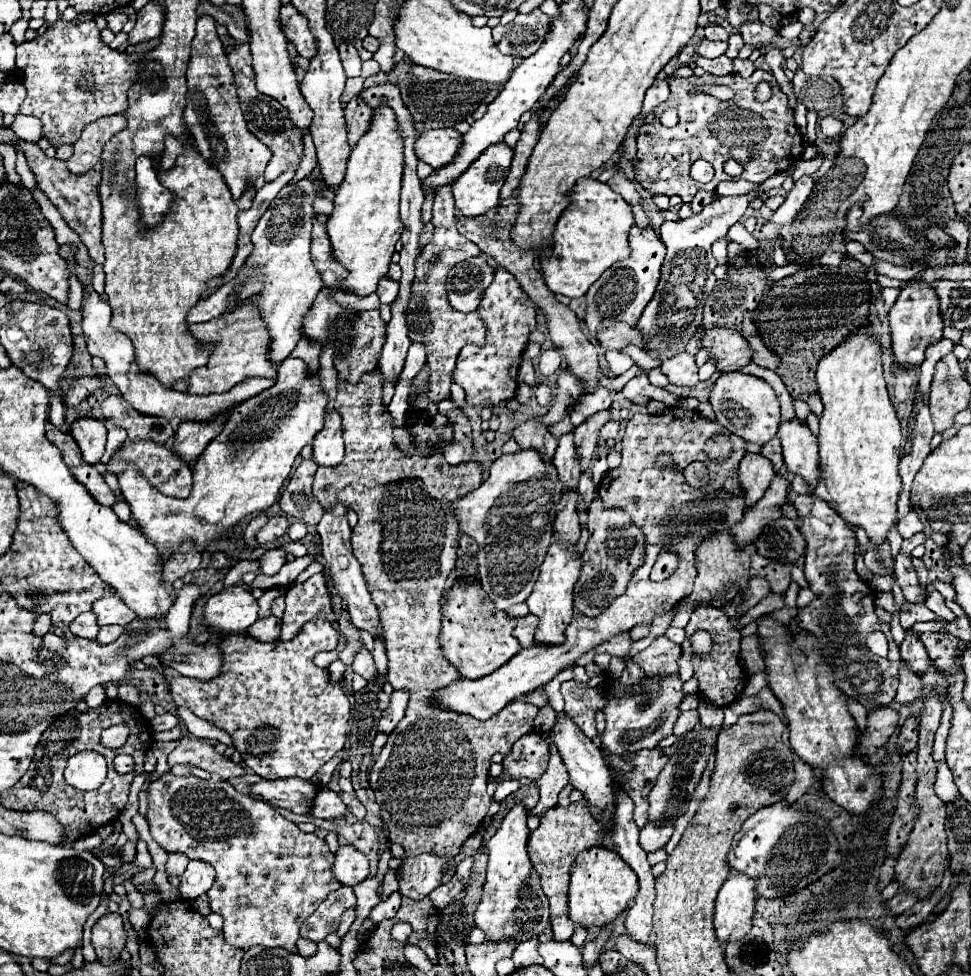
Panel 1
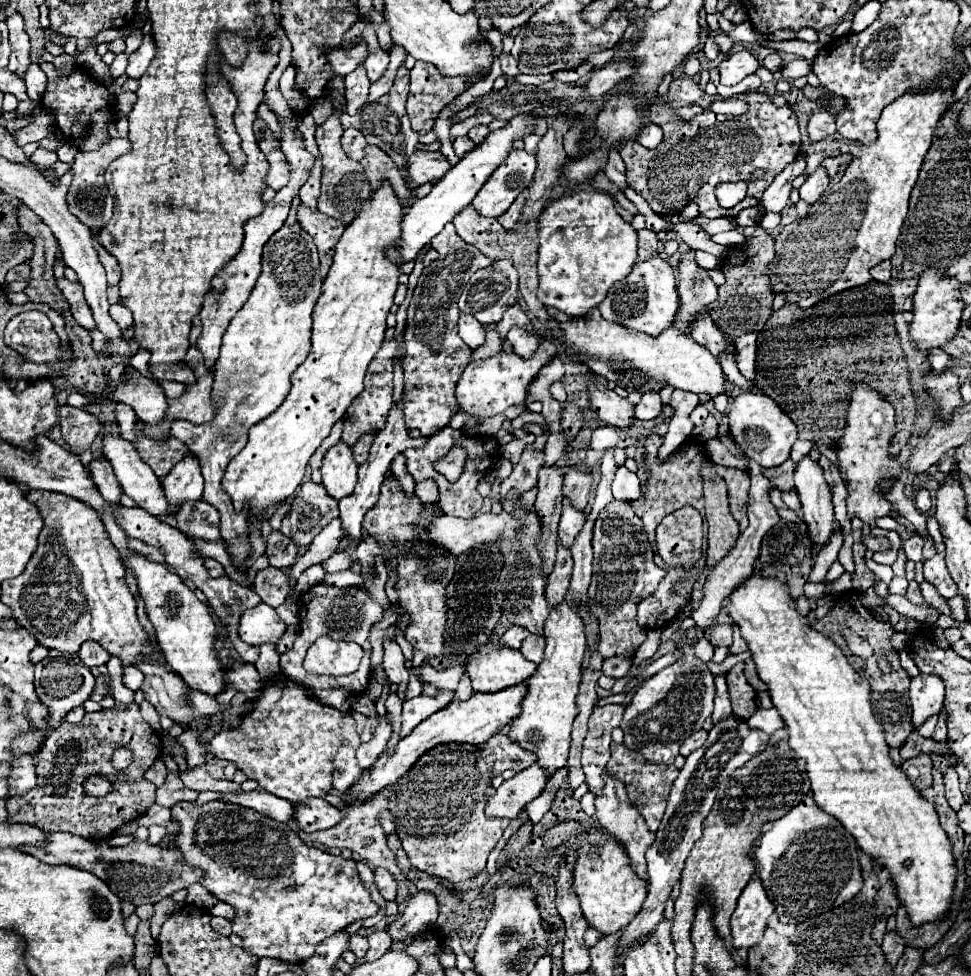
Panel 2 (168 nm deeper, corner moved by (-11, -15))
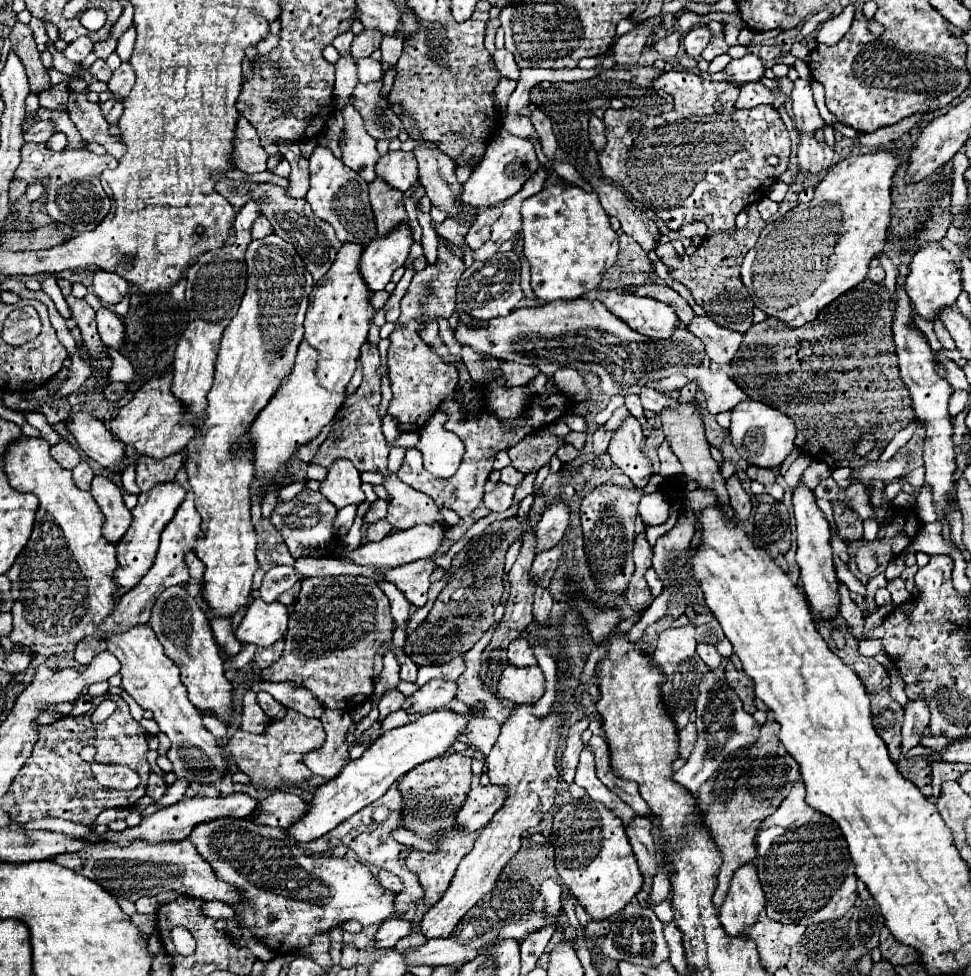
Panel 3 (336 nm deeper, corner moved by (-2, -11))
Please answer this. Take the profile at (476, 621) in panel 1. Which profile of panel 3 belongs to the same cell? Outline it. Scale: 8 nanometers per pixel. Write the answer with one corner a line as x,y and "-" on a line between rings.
507,666
501,674
497,696
511,704
535,704
545,692
545,676
539,666

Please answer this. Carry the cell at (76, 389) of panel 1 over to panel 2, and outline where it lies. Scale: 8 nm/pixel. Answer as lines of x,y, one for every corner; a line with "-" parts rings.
64,404
60,406
60,428
64,440
72,446
72,452
80,454
92,446
94,438
102,430
102,424
94,414

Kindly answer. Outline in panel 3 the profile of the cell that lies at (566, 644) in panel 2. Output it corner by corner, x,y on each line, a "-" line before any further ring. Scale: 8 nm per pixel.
523,704
513,710
513,716
501,728
499,740
493,746
491,756
487,756
485,764
491,784
505,788
505,802
495,812
491,822
481,830
479,838
475,840
475,848
459,862
459,868
443,898
423,916
419,928
427,940
451,936
469,908
473,908
495,886
507,862
521,848
521,834
537,826
553,806
559,784
555,752
561,736
561,722
561,716
555,712
551,712
545,720
539,720
531,714
531,706

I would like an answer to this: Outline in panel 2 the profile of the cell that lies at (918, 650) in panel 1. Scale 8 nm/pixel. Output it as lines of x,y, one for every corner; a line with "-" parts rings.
918,674
910,682
910,704
912,704
912,724
920,726
928,716
942,710
944,700
944,680
932,674

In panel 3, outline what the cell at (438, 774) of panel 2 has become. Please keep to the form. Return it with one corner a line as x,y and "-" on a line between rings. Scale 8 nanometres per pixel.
451,754
447,758
433,758
429,762
423,762
399,780
399,790
405,802
403,810
405,828
441,848
437,854
427,854
417,848
411,848
407,858
407,868
419,876
419,884
425,892
423,902
427,908
431,908
435,902
441,900
443,892
449,888
451,878
455,876
457,864
467,852
471,852
473,842
479,836
479,832
463,832
455,828
455,812
467,798
469,784
471,784
471,758
463,754

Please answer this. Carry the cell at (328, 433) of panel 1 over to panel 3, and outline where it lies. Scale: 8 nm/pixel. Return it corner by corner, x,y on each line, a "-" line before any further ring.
337,460
327,474
327,480
321,482
321,494
337,508
345,508
349,504
365,502
365,494
361,490
359,470
349,460

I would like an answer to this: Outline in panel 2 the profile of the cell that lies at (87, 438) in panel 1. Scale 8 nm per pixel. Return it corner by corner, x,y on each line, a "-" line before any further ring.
104,456
94,458
90,462
90,474
92,474
92,480
98,486
98,490
100,490
104,500
108,500
112,504
120,500
122,488
120,488
118,480
116,480
116,476
112,472
112,466
108,464
108,460
104,460

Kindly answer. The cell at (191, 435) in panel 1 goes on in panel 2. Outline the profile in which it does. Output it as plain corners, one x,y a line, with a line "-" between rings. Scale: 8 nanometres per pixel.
186,456
172,468
172,472
162,480
162,488
166,494
166,500
170,502
172,512
178,510
178,506
186,500
200,500
202,498
202,472
200,472
200,460
196,456

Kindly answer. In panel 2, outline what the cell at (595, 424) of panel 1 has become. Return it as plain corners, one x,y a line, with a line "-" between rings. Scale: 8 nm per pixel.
568,470
564,478
564,496
568,496
576,508
584,510
588,504
590,486
592,486
590,470

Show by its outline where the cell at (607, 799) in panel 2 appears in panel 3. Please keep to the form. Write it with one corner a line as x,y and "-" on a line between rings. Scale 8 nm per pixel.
637,816
631,822
631,826
627,828
627,836
629,836
629,842
633,846
639,868
643,872
643,888
635,896
637,902
643,904
643,900
647,900
647,892
651,892
651,876
655,876
655,864
659,864
657,862
657,844
655,844
655,838
653,838
651,820
643,818
643,816

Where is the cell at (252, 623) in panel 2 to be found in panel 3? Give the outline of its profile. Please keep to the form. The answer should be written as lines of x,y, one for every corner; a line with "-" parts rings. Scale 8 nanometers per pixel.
255,598
247,608
243,622
237,628
237,638
241,642
251,642
255,646
267,648
285,636
287,622
289,612
285,604
267,604
263,598

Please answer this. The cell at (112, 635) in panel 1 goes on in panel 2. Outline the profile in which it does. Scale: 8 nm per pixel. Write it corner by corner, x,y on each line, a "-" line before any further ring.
123,667
123,684
131,690
138,690
144,681
143,673
137,668

